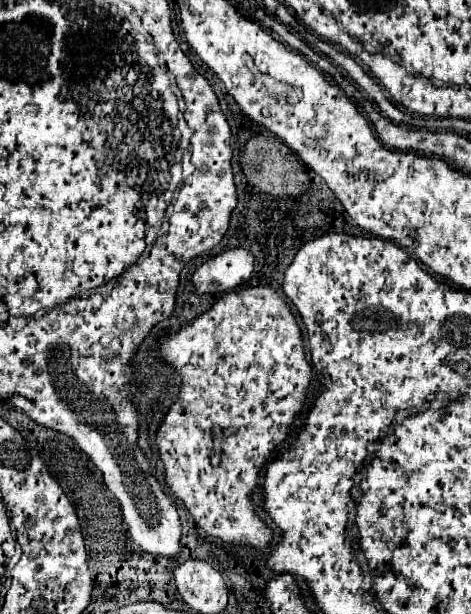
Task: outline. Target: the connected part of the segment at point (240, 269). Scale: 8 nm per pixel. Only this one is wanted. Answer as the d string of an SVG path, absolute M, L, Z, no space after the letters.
M234 248L204 262L192 276L198 294L230 292L250 280L254 256L246 248Z

